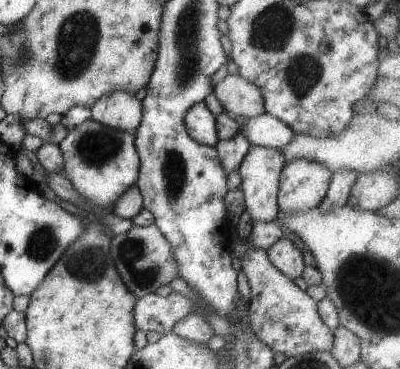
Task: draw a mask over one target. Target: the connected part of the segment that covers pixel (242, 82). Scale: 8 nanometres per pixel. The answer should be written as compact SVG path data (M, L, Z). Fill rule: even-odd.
M226 74L212 87L212 92L225 112L248 118L265 113L261 92L241 75Z

